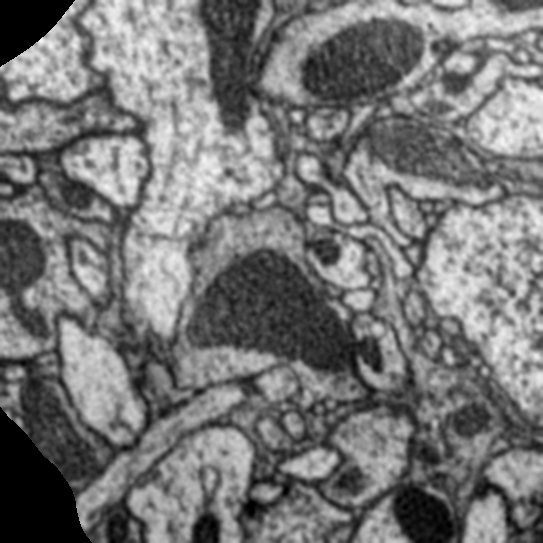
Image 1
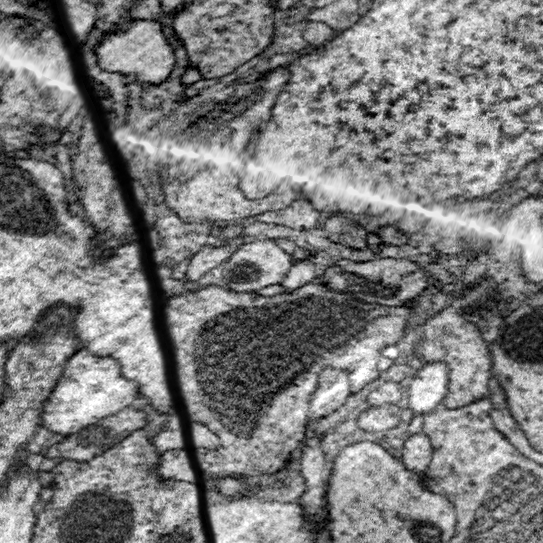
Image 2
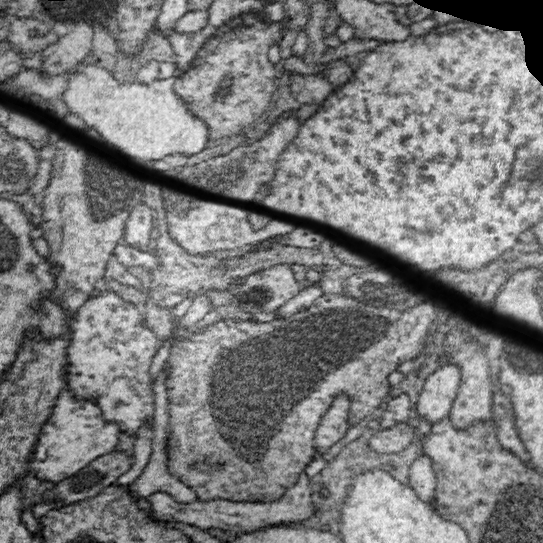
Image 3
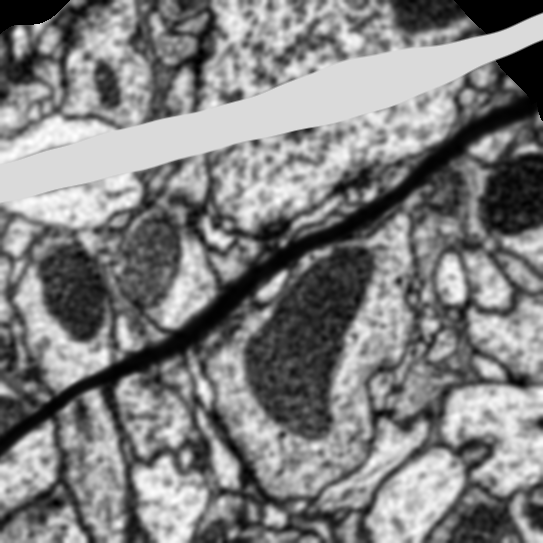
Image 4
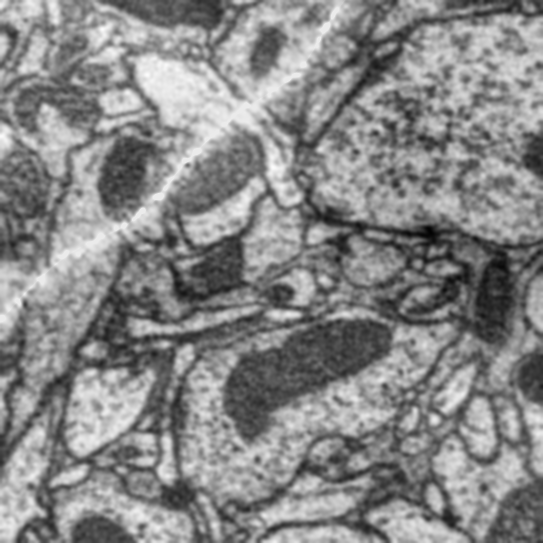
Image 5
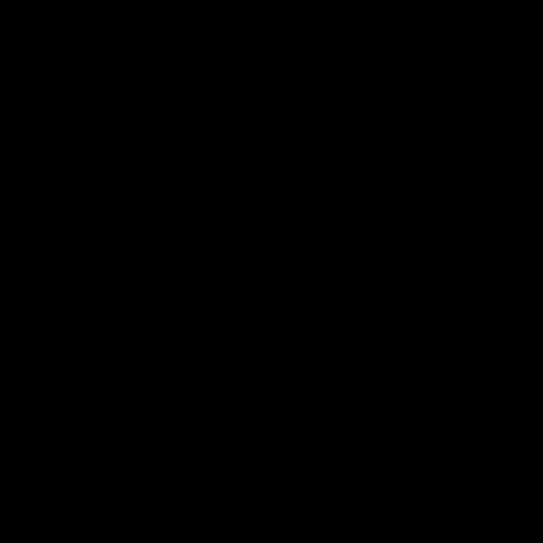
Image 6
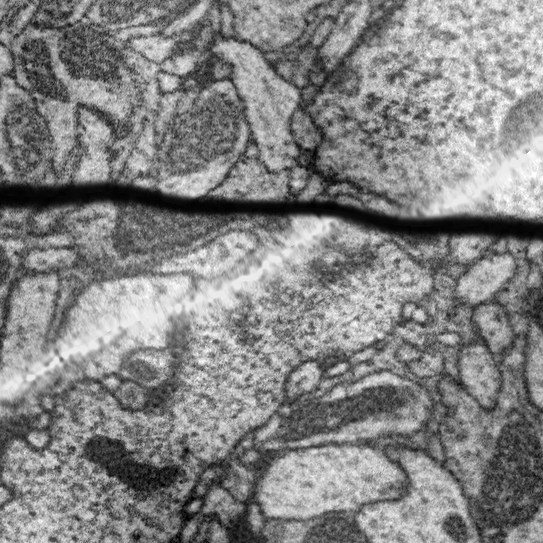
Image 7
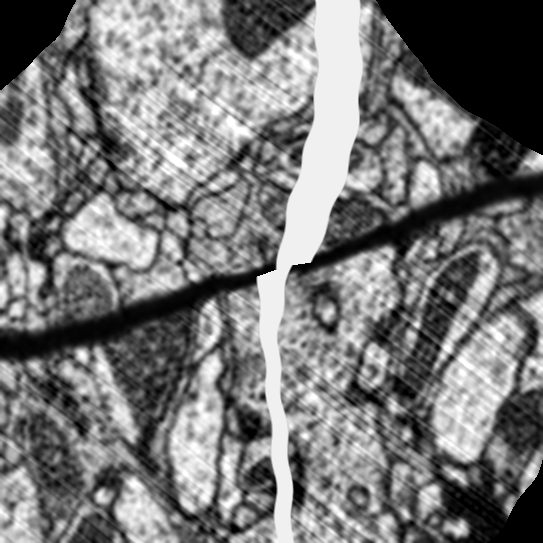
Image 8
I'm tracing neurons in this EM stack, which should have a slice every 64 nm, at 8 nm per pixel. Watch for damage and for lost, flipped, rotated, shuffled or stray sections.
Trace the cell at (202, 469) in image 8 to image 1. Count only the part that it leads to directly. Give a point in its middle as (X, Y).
(114, 167)

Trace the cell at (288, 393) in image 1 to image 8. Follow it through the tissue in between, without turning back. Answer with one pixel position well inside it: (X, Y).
(377, 355)

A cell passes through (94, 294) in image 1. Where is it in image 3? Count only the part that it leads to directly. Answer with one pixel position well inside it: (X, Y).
(297, 505)

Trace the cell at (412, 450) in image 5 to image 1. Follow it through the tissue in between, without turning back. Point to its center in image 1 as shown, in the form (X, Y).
(274, 436)

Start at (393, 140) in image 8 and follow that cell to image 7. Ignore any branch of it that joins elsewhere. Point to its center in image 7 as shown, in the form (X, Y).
(464, 247)

